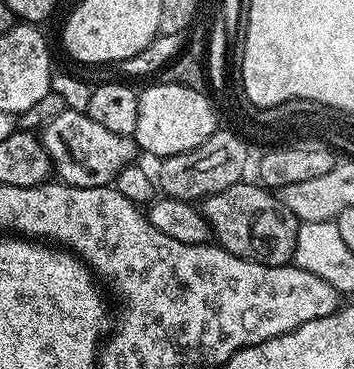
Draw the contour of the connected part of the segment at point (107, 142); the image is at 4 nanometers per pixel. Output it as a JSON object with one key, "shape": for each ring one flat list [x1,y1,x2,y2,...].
{"shape":[[65,109,46,123,40,131,41,147,47,152,51,170,66,186,95,188,110,185,124,166,132,163,139,154,132,137,115,132,107,132,100,124,95,124,88,113]]}

